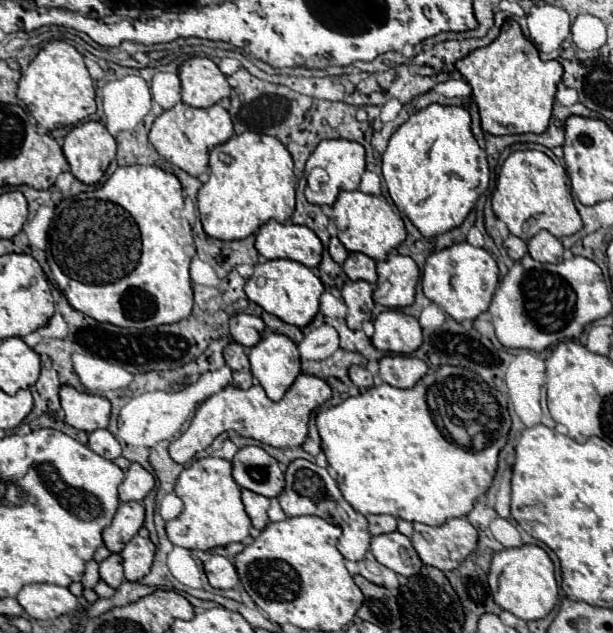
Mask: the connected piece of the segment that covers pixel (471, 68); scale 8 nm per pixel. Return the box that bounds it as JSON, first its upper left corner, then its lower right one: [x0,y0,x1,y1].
[455,19,563,135]

